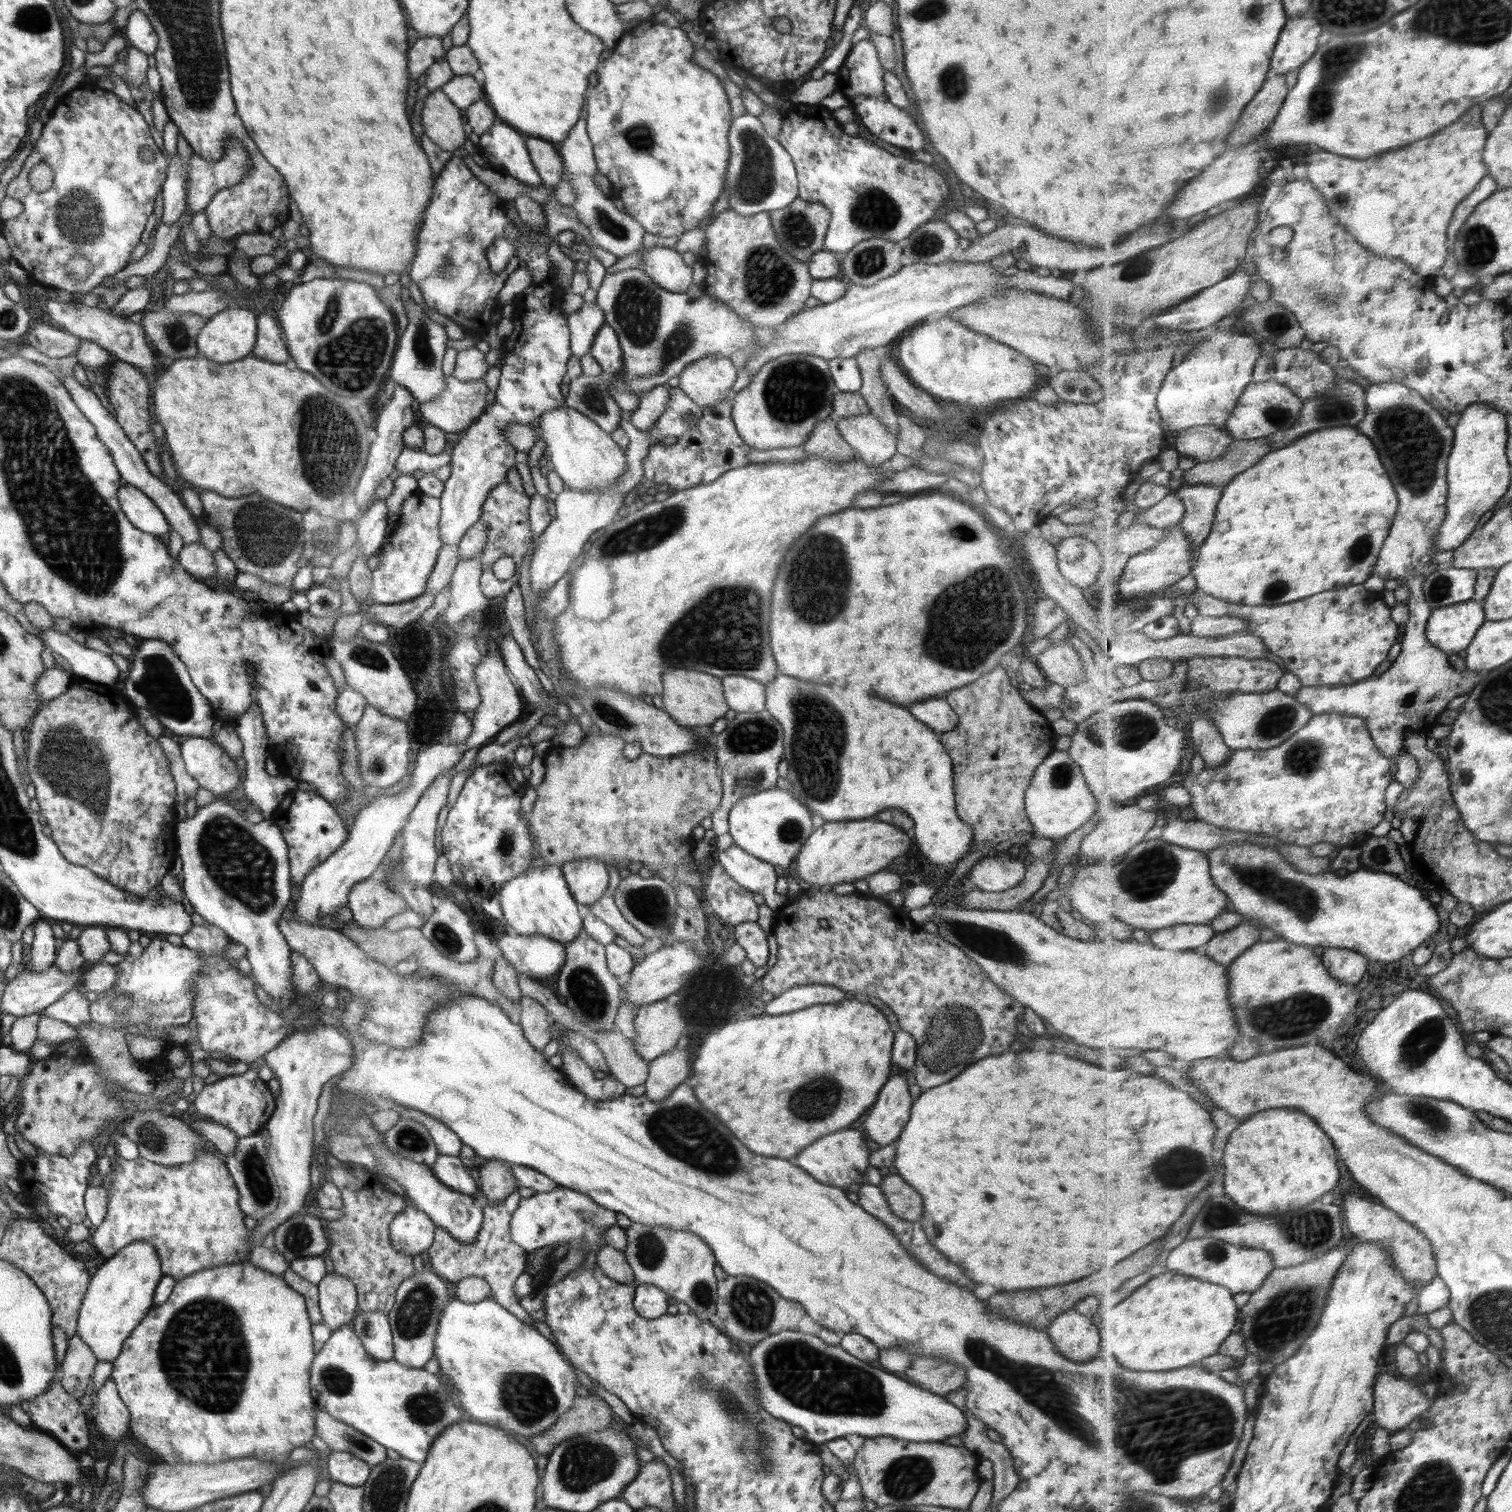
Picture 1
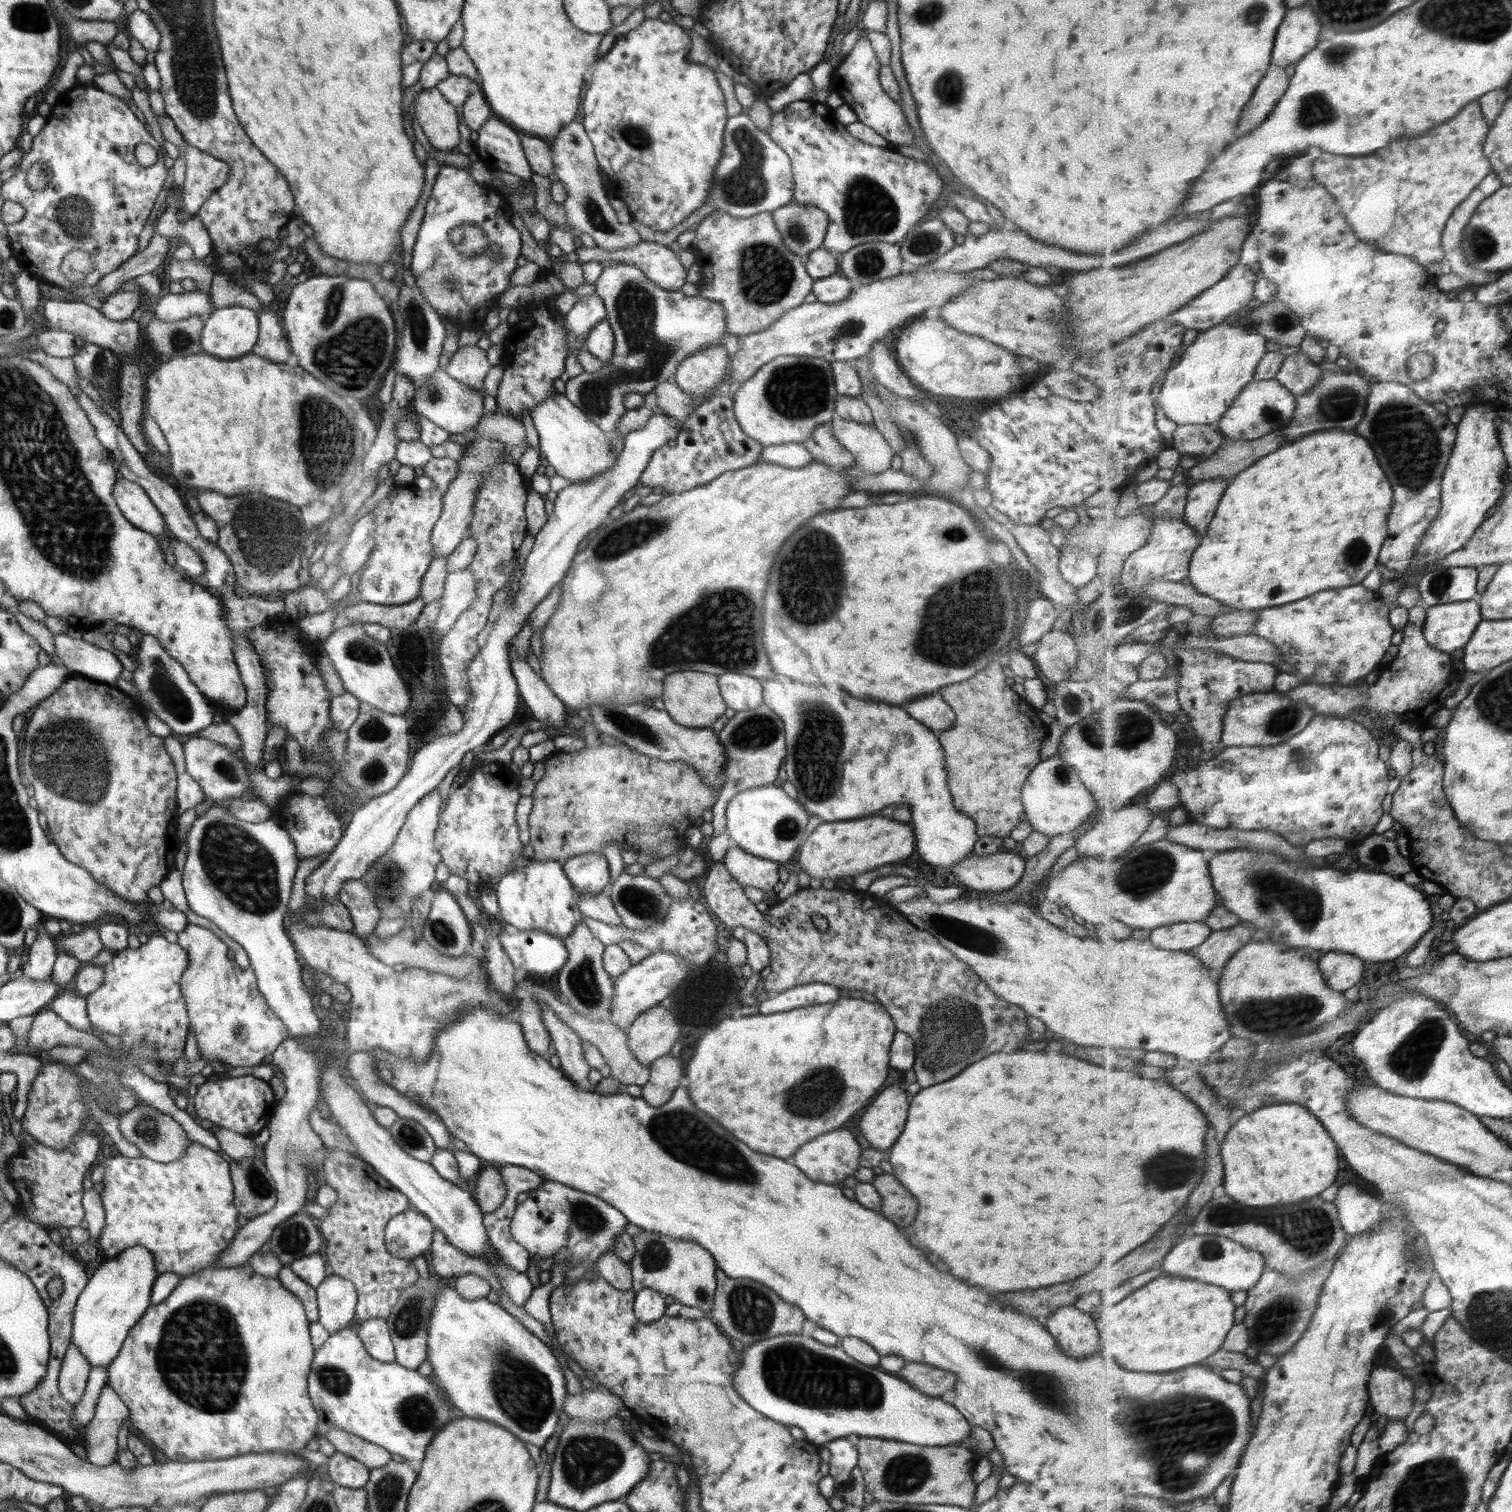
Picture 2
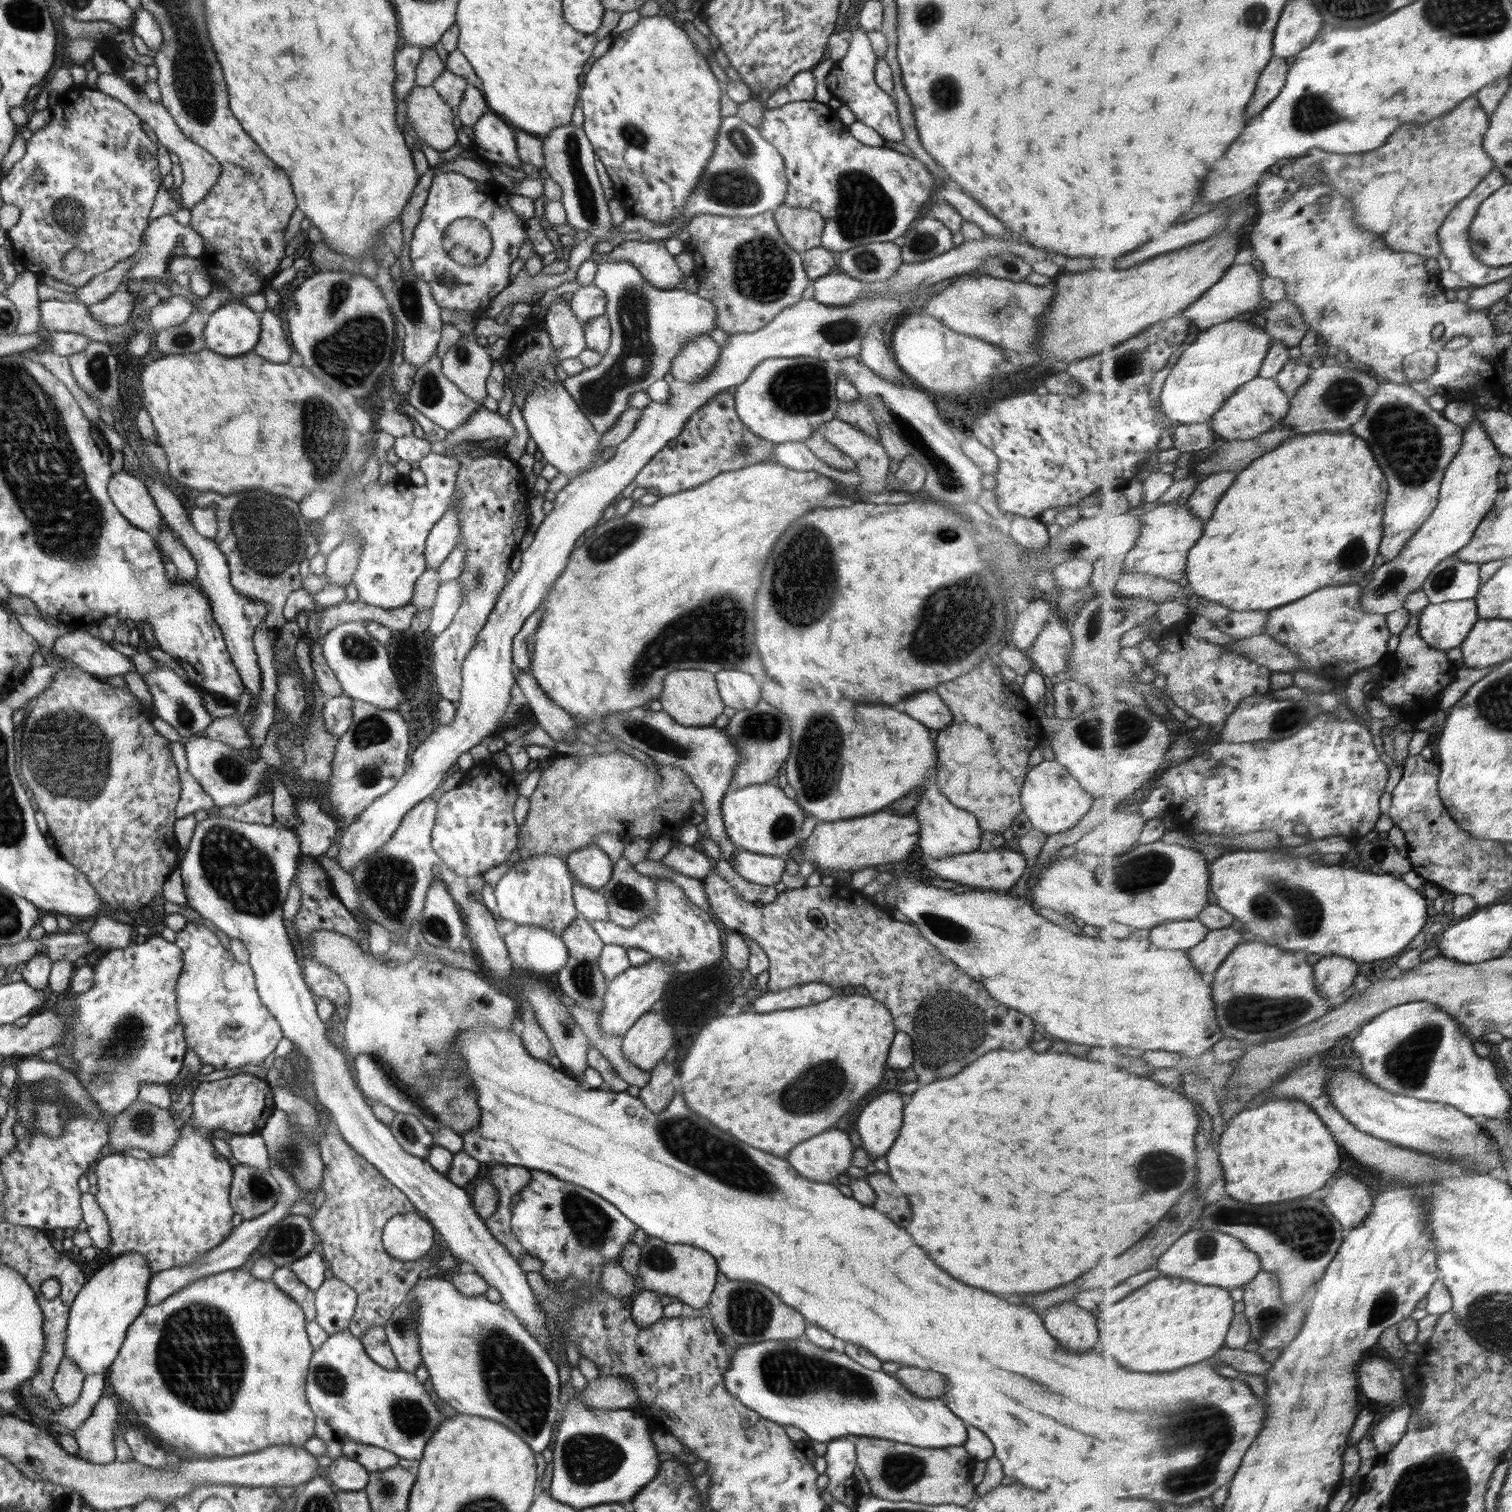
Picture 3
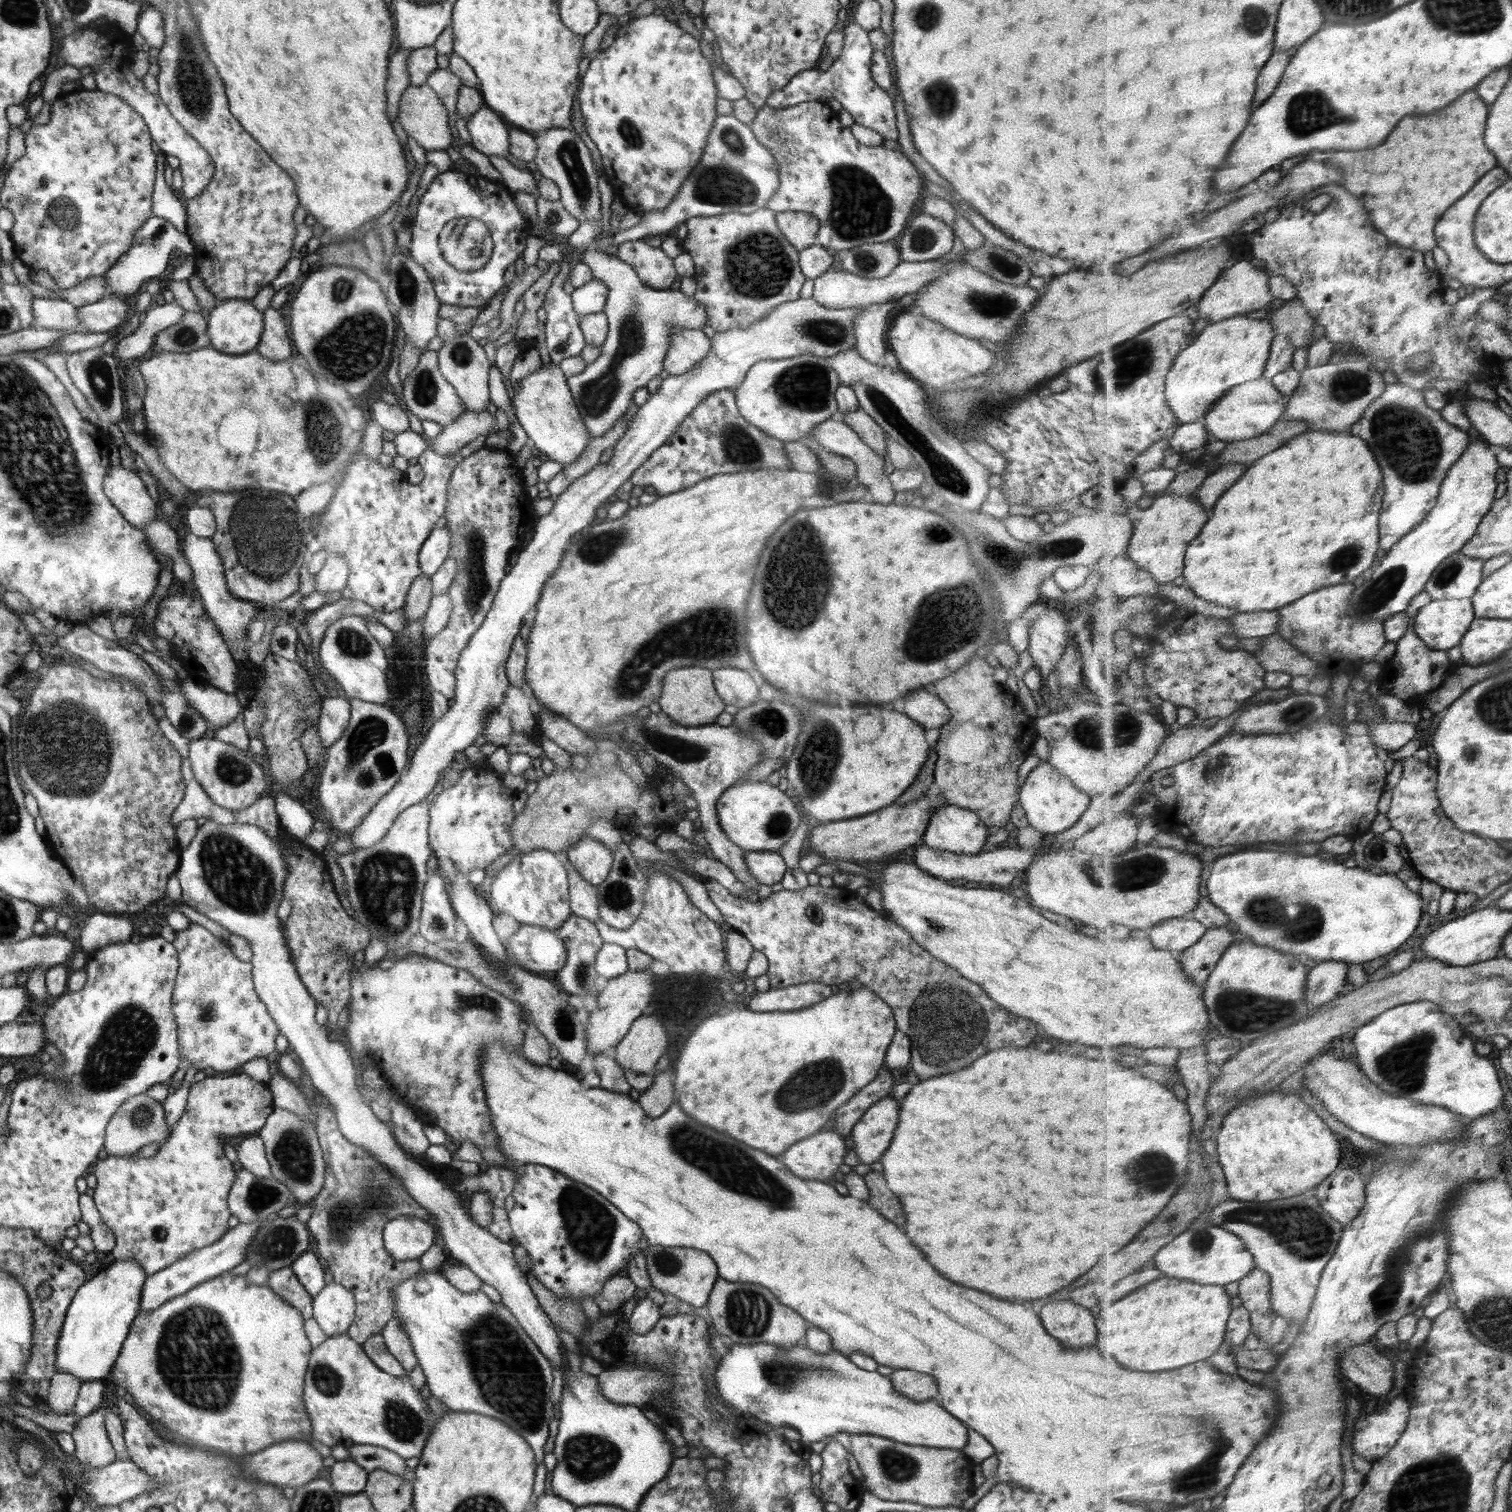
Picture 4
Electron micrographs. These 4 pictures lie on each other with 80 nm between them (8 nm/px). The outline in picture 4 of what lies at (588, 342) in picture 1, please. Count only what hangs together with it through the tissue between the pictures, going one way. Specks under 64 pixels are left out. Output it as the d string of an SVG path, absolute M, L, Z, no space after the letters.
M597 278L584 286L575 288L571 294L573 309L579 316L603 312L608 296L608 287Z

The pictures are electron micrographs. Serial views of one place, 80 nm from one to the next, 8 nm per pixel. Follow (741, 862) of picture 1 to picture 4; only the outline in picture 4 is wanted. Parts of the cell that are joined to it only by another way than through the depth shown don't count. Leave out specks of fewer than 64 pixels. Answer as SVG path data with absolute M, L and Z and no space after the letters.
M745 851L745 861L749 871L759 884L768 886L781 882L787 869L778 852Z

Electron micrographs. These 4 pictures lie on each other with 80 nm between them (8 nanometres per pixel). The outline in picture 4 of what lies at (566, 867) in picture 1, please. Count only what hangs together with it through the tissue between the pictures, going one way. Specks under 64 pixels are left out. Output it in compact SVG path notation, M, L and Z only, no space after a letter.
M584 834L574 846L565 851L572 866L586 882L596 887L606 880L614 862L613 853L606 845Z

